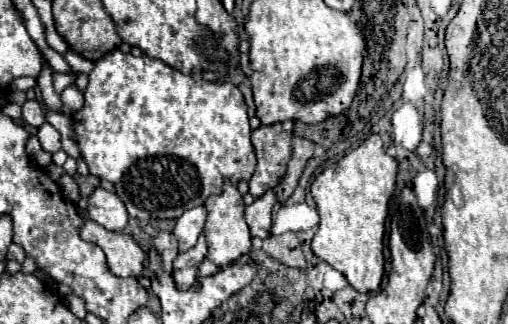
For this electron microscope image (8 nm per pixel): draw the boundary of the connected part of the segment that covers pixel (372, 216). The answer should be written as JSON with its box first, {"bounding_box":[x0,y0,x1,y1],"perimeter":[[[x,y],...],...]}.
{"bounding_box":[310,135,398,293],"perimeter":[[[370,135],[334,167],[324,169],[310,187],[320,213],[320,227],[312,239],[312,251],[318,259],[340,271],[358,293],[376,293],[382,283],[384,223],[388,201],[396,189],[396,171],[398,163],[386,155],[380,135]]]}

